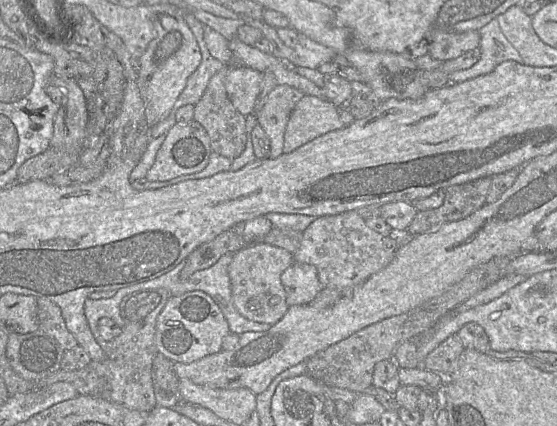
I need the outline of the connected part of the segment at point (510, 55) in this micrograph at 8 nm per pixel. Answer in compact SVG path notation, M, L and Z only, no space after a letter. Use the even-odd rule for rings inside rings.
M492 19L478 30L480 34L479 60L470 68L458 70L448 75L448 83L460 83L492 72L504 61L515 61L522 64L518 51L503 35L498 20Z

